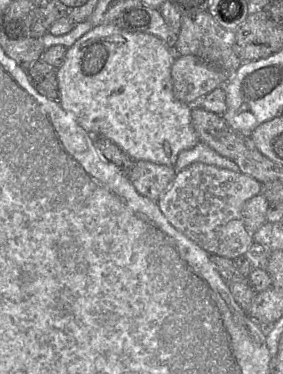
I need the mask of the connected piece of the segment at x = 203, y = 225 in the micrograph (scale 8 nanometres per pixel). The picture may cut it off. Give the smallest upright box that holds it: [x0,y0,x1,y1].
[157,163,262,260]

